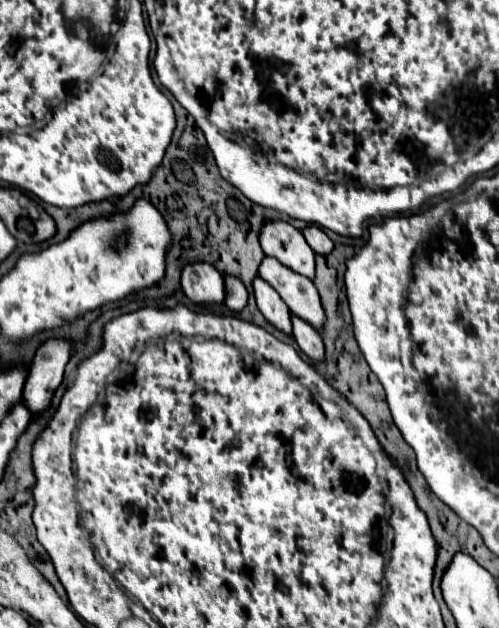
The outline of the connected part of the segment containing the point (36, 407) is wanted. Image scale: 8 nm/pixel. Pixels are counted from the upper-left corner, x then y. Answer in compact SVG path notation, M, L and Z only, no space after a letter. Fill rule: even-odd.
M49 340L37 350L23 386L23 404L33 416L39 416L51 408L53 394L63 380L63 368L69 356L71 344L63 340Z

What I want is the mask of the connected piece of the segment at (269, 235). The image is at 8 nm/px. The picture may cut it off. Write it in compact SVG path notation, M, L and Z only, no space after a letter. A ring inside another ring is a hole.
M267 222L261 230L261 246L267 256L277 258L287 268L315 278L315 254L303 234L287 222Z

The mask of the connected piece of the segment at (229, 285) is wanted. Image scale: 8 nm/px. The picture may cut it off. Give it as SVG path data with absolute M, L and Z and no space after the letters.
M225 276L225 306L233 312L241 312L247 306L247 288L239 278Z

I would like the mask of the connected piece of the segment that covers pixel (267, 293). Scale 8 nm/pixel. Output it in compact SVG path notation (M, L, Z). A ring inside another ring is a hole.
M255 278L253 290L255 290L255 298L257 298L257 308L261 310L265 320L271 322L275 328L279 328L283 334L291 336L291 330L293 330L291 310L281 300L281 296L269 284L265 284L261 278Z

